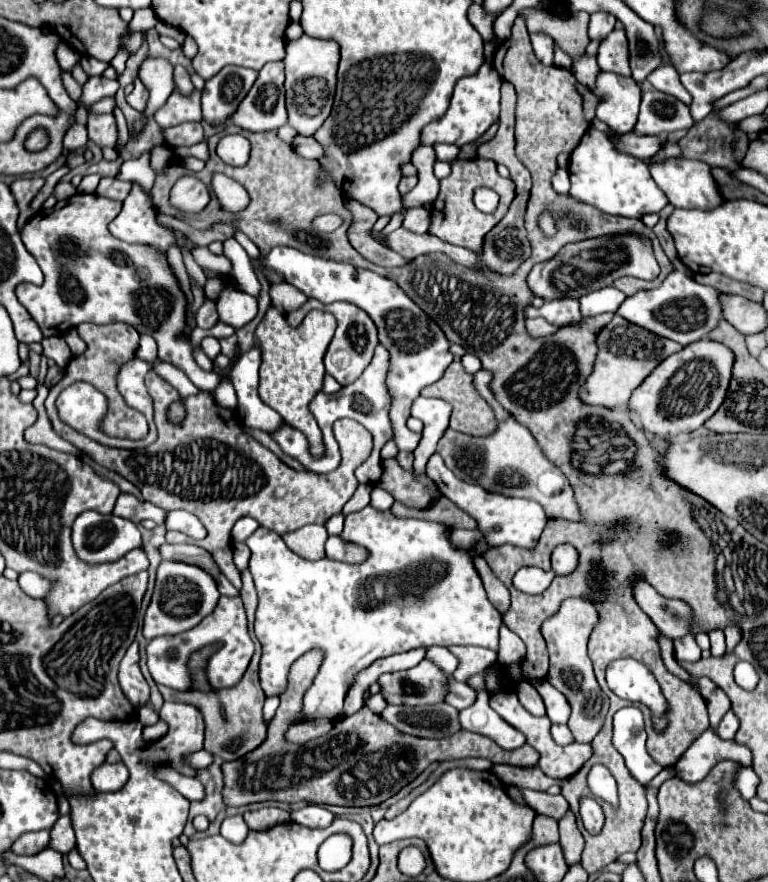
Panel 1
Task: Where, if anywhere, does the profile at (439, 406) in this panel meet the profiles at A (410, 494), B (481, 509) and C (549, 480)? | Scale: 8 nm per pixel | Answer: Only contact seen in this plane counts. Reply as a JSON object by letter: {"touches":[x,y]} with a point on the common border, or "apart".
{"A":{"touches":[416,473]},"B":{"touches":[427,462]},"C":{"touches":[439,439]}}

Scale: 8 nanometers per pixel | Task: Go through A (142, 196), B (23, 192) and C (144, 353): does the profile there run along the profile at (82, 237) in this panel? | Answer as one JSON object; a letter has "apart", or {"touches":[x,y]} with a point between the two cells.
{"A":{"touches":[126,241]},"B":{"touches":[27,221]},"C":{"touches":[153,339]}}

